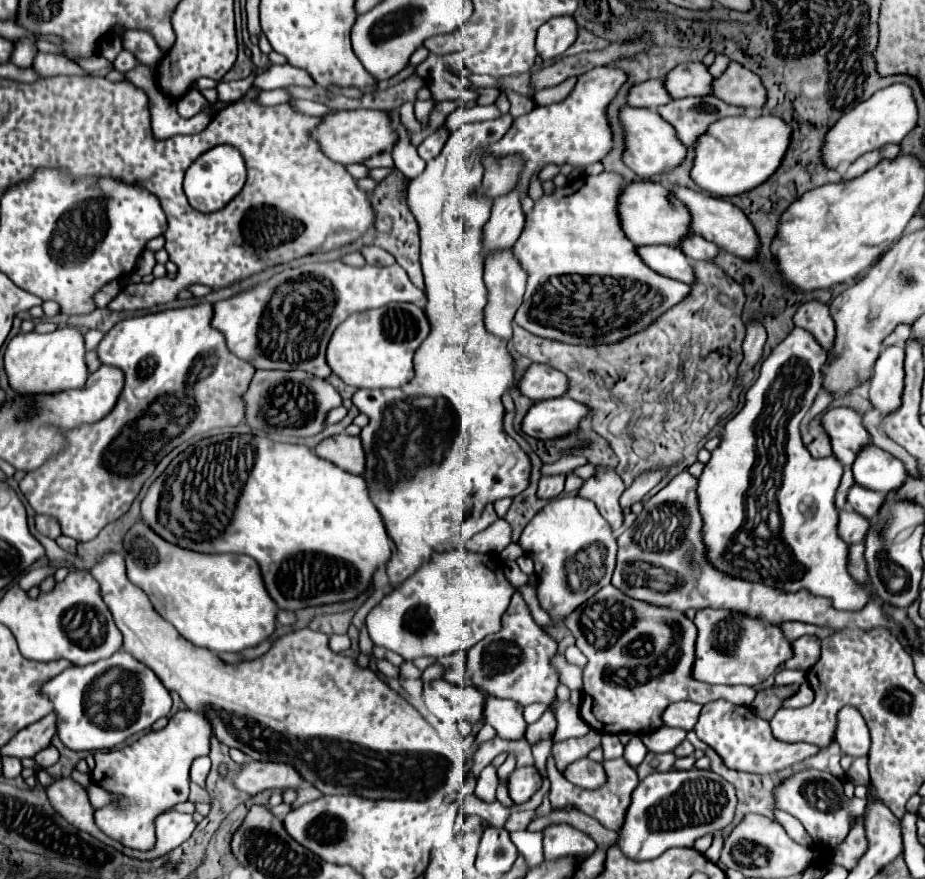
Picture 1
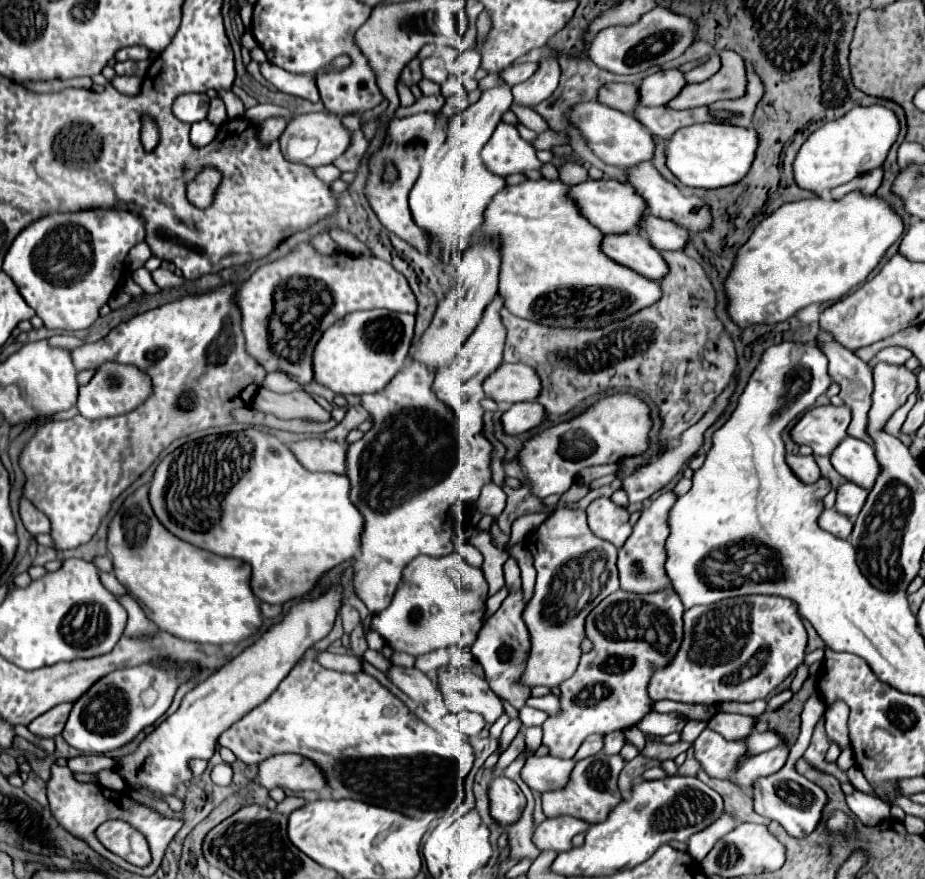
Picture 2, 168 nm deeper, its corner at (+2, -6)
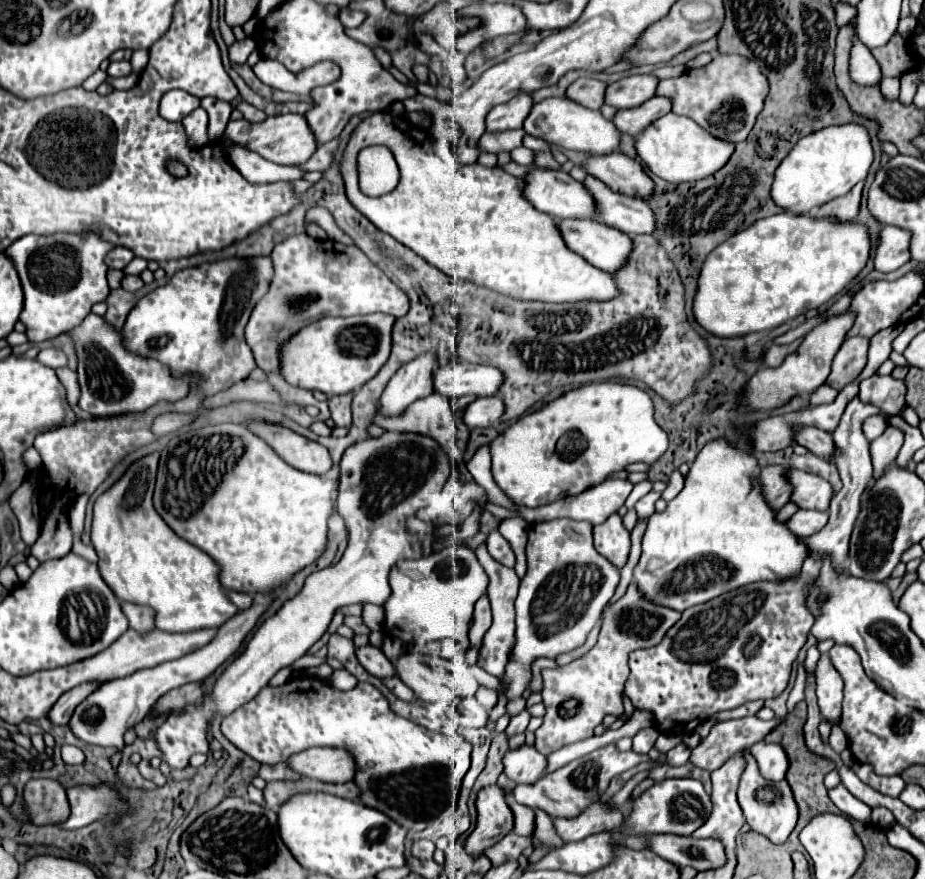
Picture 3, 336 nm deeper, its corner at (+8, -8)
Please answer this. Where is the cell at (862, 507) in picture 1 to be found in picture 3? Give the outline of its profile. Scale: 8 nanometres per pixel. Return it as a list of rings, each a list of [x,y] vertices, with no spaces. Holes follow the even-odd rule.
[[[790,468],[788,470],[790,482],[794,486],[794,502],[800,508],[810,508],[810,510],[828,510],[830,500],[834,496],[834,488],[830,482],[816,474],[806,474],[800,470]]]

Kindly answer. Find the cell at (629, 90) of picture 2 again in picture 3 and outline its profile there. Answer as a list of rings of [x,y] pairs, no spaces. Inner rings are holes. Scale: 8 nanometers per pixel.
[[[578,78],[568,90],[566,96],[580,106],[586,106],[590,110],[600,110],[604,104],[604,94],[606,94],[606,82],[600,82],[596,78]]]

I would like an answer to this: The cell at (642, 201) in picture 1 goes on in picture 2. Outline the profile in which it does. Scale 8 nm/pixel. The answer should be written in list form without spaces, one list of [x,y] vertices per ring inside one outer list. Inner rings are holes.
[[[602,178],[602,180],[584,180],[580,184],[568,186],[568,194],[572,198],[576,198],[576,206],[582,212],[584,218],[588,218],[588,222],[592,222],[592,226],[596,226],[598,230],[602,230],[604,234],[622,234],[622,232],[632,232],[638,230],[640,220],[646,212],[646,204],[644,200],[634,192],[634,188],[630,188],[624,182],[612,180],[612,178]]]

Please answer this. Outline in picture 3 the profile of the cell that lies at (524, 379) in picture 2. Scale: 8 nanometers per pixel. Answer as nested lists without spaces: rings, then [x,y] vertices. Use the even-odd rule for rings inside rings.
[[[448,362],[434,374],[434,388],[448,398],[456,396],[496,396],[506,376],[494,366],[480,364],[454,364]]]

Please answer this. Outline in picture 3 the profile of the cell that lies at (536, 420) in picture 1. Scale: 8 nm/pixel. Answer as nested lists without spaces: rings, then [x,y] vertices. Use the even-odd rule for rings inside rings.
[[[496,396],[496,398],[478,398],[476,402],[472,402],[466,408],[464,422],[470,428],[490,428],[490,426],[498,426],[504,412],[506,412],[506,406],[504,406],[500,396]]]

